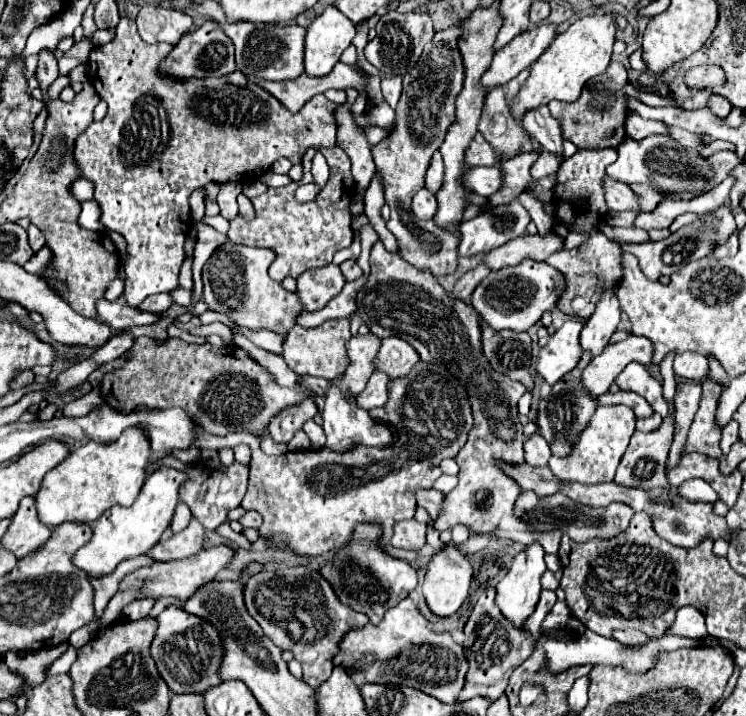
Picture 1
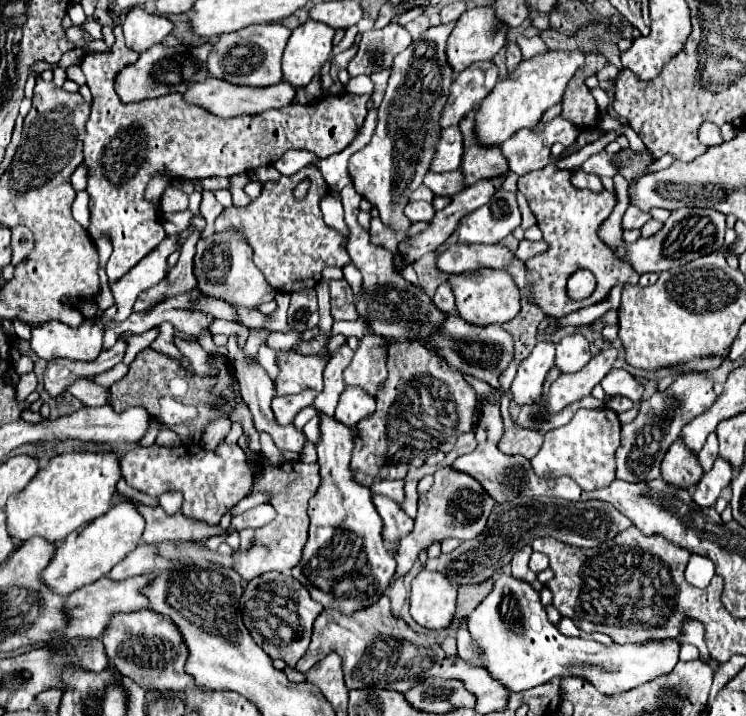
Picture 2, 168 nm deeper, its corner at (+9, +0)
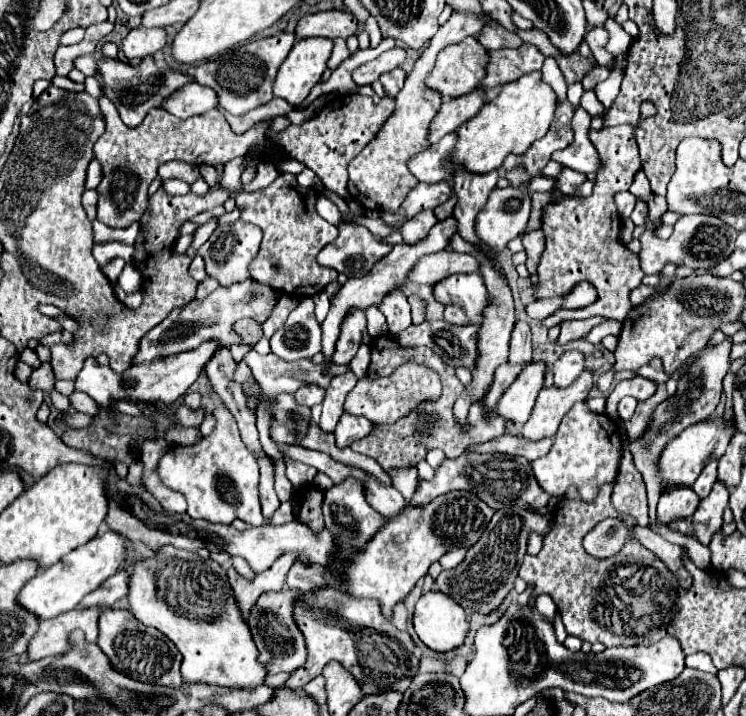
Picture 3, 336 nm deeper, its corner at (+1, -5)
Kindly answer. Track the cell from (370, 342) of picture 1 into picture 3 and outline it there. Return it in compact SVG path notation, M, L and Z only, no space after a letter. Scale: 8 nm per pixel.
M350 370L342 376L332 378L332 384L328 386L326 398L322 402L322 418L318 422L318 426L324 432L334 432L334 428L336 428L340 416L342 416L344 400L348 396L348 392L354 388L354 384L356 384L356 376Z

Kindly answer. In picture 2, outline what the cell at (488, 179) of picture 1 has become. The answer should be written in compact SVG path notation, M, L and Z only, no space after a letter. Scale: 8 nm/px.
M430 171L424 179L424 185L430 187L436 195L452 197L458 191L464 189L464 173L462 171L450 171L450 173L434 173Z

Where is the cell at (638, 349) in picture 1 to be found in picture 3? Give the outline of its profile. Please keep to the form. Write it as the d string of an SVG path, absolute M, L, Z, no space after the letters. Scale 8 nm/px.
M584 370L574 384L568 388L542 388L536 404L532 408L532 414L524 428L520 430L520 436L526 440L542 440L542 438L554 438L558 424L562 422L562 416L578 402L586 400L586 394L590 392L594 384L592 372Z

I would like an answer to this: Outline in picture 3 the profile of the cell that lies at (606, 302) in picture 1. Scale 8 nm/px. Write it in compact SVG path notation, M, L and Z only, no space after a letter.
M576 350L566 352L554 362L554 388L570 386L582 370L584 370L584 354Z

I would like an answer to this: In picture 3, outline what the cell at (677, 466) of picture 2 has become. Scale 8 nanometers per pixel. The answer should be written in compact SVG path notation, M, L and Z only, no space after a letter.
M672 488L660 496L656 520L664 526L676 520L690 520L694 510L698 508L698 498L694 496L692 488Z

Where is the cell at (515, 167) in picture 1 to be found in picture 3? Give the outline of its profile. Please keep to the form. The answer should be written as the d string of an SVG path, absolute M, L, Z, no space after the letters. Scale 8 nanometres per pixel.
M446 218L444 222L438 222L432 230L430 230L430 236L414 246L408 246L408 244L396 244L392 248L392 252L388 256L384 256L382 260L378 260L374 264L374 268L366 274L366 276L360 276L360 278L350 278L346 284L340 286L340 290L336 292L336 296L332 298L332 306L330 306L330 312L326 316L326 320L322 322L322 354L326 358L326 362L330 362L332 354L334 354L334 344L338 340L338 334L340 334L340 324L344 320L344 316L352 310L352 308L358 308L358 310L364 310L368 306L378 306L382 302L382 298L386 296L386 292L390 292L392 288L398 288L404 280L406 280L406 272L410 272L410 268L416 264L418 258L422 256L428 256L428 254L434 254L434 252L440 252L448 246L448 238L454 234L454 218Z

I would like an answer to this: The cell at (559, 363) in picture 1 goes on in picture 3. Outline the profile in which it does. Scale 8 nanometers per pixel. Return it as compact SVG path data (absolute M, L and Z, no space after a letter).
M544 362L528 364L498 400L498 416L514 424L524 424L530 418L530 408L534 406L534 400L544 386L544 370Z

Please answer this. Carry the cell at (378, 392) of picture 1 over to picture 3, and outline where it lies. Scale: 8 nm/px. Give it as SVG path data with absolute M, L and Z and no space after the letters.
M342 414L340 422L338 422L338 428L336 428L336 432L334 432L334 436L336 436L336 446L338 446L338 448L350 446L352 442L364 438L364 436L370 432L370 428L372 428L372 424L370 424L370 420L366 420L366 418Z

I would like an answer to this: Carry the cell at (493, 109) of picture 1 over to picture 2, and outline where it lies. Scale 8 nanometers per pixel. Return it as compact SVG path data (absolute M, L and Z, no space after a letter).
M470 111L460 121L460 131L466 143L466 155L462 159L462 171L466 175L466 185L476 183L478 179L490 179L508 171L508 159L502 155L500 147L482 145L476 135L476 115Z

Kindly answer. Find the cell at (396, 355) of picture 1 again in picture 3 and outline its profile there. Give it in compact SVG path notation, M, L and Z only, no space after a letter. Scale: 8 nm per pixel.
M406 362L406 364L400 364L388 378L370 380L364 376L362 380L358 380L354 390L348 394L344 402L344 412L352 416L364 416L376 424L394 424L400 418L414 412L420 404L438 400L440 392L442 392L440 376L434 370L420 364Z

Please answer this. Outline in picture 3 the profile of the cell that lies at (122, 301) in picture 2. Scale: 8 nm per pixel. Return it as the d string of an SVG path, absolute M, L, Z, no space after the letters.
M210 218L204 226L200 226L198 230L196 230L196 234L194 234L194 242L192 242L192 248L200 248L200 244L216 230L216 226L218 226L218 220L216 218Z

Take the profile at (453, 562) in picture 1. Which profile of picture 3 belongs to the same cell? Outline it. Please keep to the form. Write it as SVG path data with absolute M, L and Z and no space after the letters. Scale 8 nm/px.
M442 592L424 594L414 612L418 638L434 652L450 652L464 644L470 630L468 614Z

